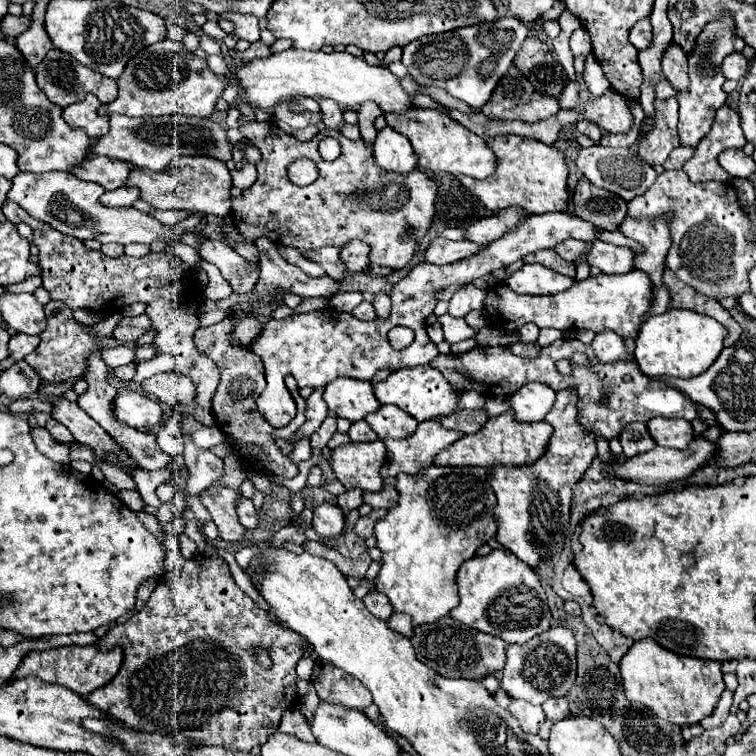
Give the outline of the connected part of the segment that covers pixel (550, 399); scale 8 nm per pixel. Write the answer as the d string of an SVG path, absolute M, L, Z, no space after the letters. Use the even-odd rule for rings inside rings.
M525 384L515 396L511 396L511 412L517 422L539 422L551 410L555 402L555 392L541 384Z

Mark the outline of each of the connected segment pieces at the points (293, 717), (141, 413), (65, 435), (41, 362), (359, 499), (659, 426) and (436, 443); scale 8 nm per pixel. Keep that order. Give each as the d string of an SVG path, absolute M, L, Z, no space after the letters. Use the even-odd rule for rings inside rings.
M289 708L289 710L283 712L279 730L281 730L281 732L287 732L287 734L295 734L297 738L301 738L301 740L305 740L305 742L315 742L313 734L311 734L311 728L309 728L309 722L307 722L307 718L299 712L299 708Z
M117 390L117 396L113 400L113 412L119 422L131 428L143 428L143 426L157 426L161 420L161 406L159 402L151 400L145 394L139 394L135 390Z
M49 420L47 422L47 426L45 426L49 432L51 432L51 436L57 440L57 442L67 442L67 444L71 444L71 442L75 442L75 438L71 436L71 432L69 432L69 428L65 428L63 424L59 424L57 420Z
M51 300L45 306L45 316L47 316L47 328L41 332L41 344L25 358L25 362L47 382L61 382L81 376L87 352L91 352L91 348L97 348L97 344L87 334L87 330L73 320L71 308L67 308L65 304Z
M347 490L341 496L337 496L337 504L343 508L343 512L357 510L363 504L363 492L361 490Z
M657 416L647 422L647 428L649 428L651 438L659 446L683 450L693 440L693 426L691 426L691 422L687 422L683 418L659 418Z
M427 420L419 422L415 434L407 438L383 438L383 444L387 446L387 460L381 466L381 476L385 480L395 478L401 472L415 476L427 468L443 448L461 436L461 432L441 428L437 420Z

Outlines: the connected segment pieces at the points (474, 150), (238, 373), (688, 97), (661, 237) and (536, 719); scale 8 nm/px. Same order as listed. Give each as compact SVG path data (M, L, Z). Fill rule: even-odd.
M409 108L407 112L389 112L383 116L387 120L387 126L409 138L423 170L465 174L477 180L491 176L495 170L495 154L487 148L485 140L433 108Z
M227 316L223 318L219 324L213 324L213 326L207 326L207 328L199 328L199 332L195 334L195 344L197 348L209 356L219 372L221 372L221 382L219 382L219 388L213 396L213 414L215 414L215 420L217 420L217 426L231 438L237 438L241 442L249 442L249 444L259 444L265 452L267 452L267 460L263 460L263 468L275 472L277 476L285 476L287 478L287 458L281 456L279 448L275 446L273 438L291 438L299 426L305 422L305 410L307 410L307 402L299 393L299 388L295 379L290 376L286 377L285 384L288 390L291 392L295 402L299 404L299 420L293 420L285 430L275 430L273 426L267 424L267 420L257 412L257 406L255 406L255 398L259 392L263 392L265 388L265 374L261 372L261 358L249 350L249 348L241 348L233 338L233 328L235 328L235 316Z
M729 14L719 16L719 20L713 20L705 24L705 28L699 34L699 40L695 42L691 54L689 54L689 88L677 94L679 100L679 138L683 146L695 146L711 128L711 122L715 118L715 110L721 108L727 100L727 94L723 90L725 76L721 72L721 62L727 56L727 52L741 52L745 48L743 38L735 32L735 22Z
M661 214L657 218L633 218L627 216L621 224L621 232L627 238L637 240L645 252L635 256L635 268L643 270L649 274L653 280L653 286L661 286L661 274L665 268L665 256L671 246L671 234L669 234L669 224L671 224L669 214Z
M513 700L507 710L519 720L519 724L525 728L525 732L531 732L531 734L537 734L539 724L545 722L545 714L543 714L541 706L533 706L523 700Z

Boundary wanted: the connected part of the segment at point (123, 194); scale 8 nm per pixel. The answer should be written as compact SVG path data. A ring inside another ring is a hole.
M121 186L117 190L105 192L101 196L101 204L109 206L109 208L129 208L139 200L139 188L127 188Z

